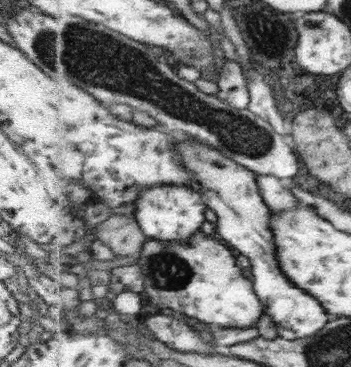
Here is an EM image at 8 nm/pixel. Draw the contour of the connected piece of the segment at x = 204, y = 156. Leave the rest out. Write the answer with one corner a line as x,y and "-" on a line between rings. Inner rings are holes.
187,140
179,142
177,147
187,169
193,170
191,173
195,175
195,179
203,183
203,194
209,200
209,207
218,215
218,236
252,260
256,291
266,304
266,312
277,324
279,336
295,340
321,332
323,326
329,324
331,316
321,301
293,284
291,277
283,271
279,261
277,237
271,229
274,211
263,200
258,176
255,176
253,170
239,164
239,161
233,160
209,143

